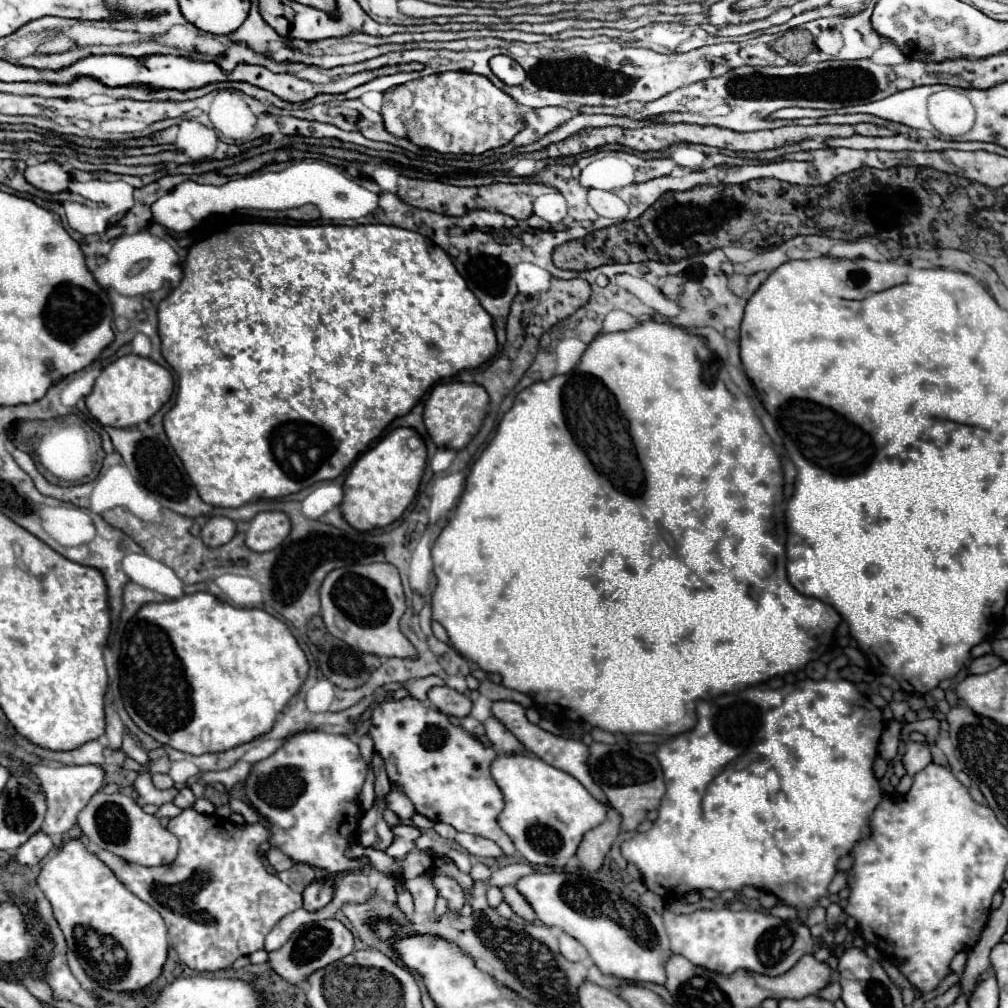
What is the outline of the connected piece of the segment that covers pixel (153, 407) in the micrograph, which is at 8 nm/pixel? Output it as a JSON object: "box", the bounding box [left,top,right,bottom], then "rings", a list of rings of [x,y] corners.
{"box":[86,355,174,429],"rings":[[[124,355],[104,367],[104,371],[94,383],[92,393],[86,397],[86,407],[90,415],[98,419],[104,427],[126,429],[148,421],[154,413],[158,413],[160,407],[170,399],[172,389],[174,381],[168,369],[146,357]]]}

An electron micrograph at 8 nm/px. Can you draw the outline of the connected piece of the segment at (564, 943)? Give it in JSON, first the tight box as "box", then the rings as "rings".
{"box":[558,933,588,961],"rings":[[[560,933],[558,935],[558,943],[560,943],[560,953],[568,959],[568,961],[584,961],[588,957],[586,949],[568,933]]]}

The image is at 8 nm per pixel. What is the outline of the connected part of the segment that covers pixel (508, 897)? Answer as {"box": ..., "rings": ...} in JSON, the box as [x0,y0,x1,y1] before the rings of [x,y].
{"box":[502,885,536,921],"rings":[[[510,885],[502,887],[502,893],[504,893],[504,901],[510,903],[510,907],[514,909],[516,915],[520,915],[526,921],[534,921],[536,919],[534,909],[530,907],[530,903],[524,899],[524,895],[516,887],[510,887]]]}

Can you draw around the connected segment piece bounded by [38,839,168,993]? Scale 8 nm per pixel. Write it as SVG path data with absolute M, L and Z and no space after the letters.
M66 841L62 849L46 857L38 875L38 887L52 905L58 927L64 933L68 951L76 955L80 967L92 979L94 989L106 989L116 993L138 991L160 977L168 957L168 933L160 913L154 911L142 899L138 899L134 893L130 893L102 861L86 849L82 841Z

